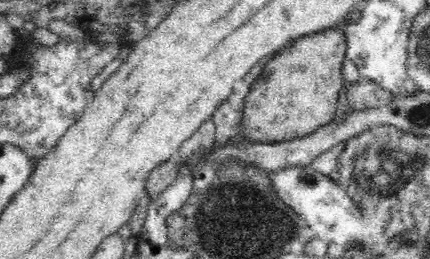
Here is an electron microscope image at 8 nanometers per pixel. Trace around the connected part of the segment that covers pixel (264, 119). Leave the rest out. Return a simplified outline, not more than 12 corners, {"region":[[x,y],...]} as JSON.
{"region":[[342,26],[295,38],[245,94],[245,140],[333,122]]}

